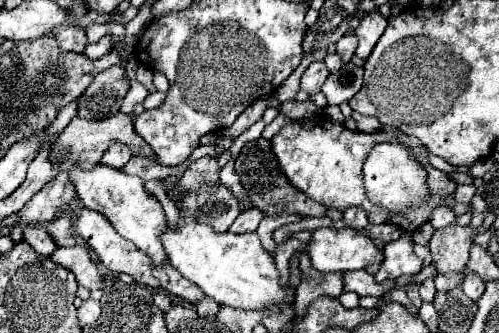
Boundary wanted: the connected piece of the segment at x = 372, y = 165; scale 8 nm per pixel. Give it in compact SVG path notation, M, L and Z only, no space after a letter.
M390 140L376 144L364 162L364 188L366 196L372 204L378 208L390 212L390 214L404 214L410 208L418 208L428 200L428 172L424 166L414 158L414 154L408 150L408 146Z

